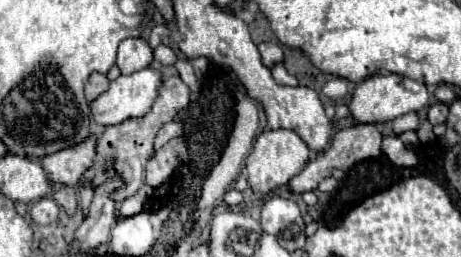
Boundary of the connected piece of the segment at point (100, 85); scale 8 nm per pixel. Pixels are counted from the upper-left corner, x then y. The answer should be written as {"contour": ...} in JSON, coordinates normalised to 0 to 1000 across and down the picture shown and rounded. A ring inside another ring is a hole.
{"contour":[[[200,284],[200,300],[191,307],[187,339],[182,339],[182,362],[187,362],[187,393],[200,401],[213,370],[221,370],[230,346],[234,346],[239,315],[230,307],[230,292],[221,284]]]}

